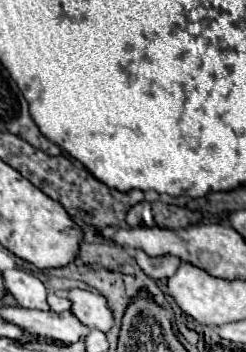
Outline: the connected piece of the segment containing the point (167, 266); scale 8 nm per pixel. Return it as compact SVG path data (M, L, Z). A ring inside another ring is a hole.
M134 251L134 259L154 281L172 277L180 265L180 259L176 257L148 257L144 251Z

